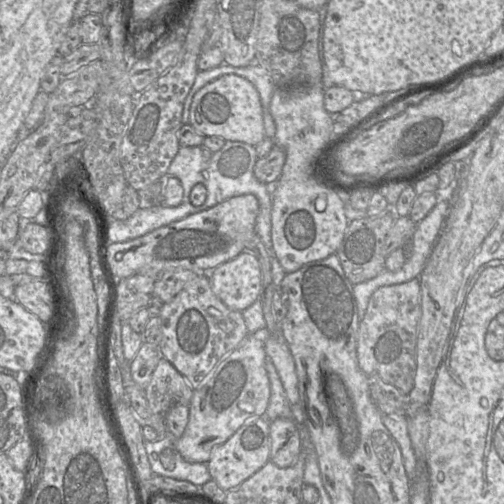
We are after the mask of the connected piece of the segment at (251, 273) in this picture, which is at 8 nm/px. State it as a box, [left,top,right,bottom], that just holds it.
[209,251,262,312]

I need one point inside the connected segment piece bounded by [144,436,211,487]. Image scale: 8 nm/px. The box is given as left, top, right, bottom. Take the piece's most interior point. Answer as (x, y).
(164, 458)

